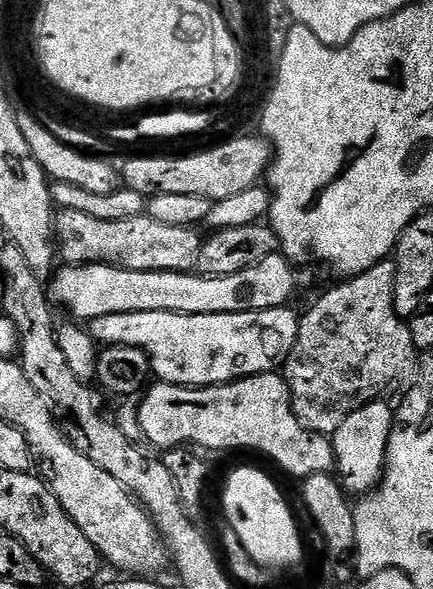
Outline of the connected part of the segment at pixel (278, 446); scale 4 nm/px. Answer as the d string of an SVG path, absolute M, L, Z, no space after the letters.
M277 372L249 376L245 380L234 380L231 384L216 384L213 388L184 388L178 384L153 382L144 389L140 400L137 424L141 427L142 434L155 447L161 448L160 450L182 446L196 446L201 450L214 448L217 452L225 452L228 448L250 448L253 452L270 456L283 471L290 472L291 475L297 476L296 478L334 471L332 439L328 435L311 431L299 422L293 412L293 397L289 395L289 384L284 375Z

